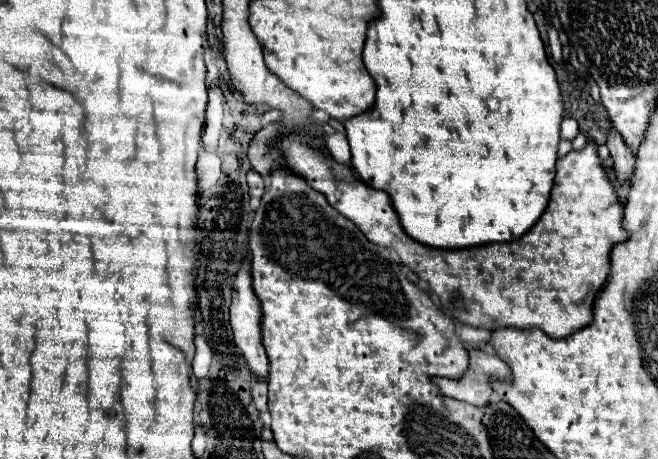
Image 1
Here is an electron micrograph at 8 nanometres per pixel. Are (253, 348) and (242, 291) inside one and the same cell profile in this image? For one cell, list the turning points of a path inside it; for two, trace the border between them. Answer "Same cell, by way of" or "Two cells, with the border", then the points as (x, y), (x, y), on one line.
Same cell, by way of (245, 317)

